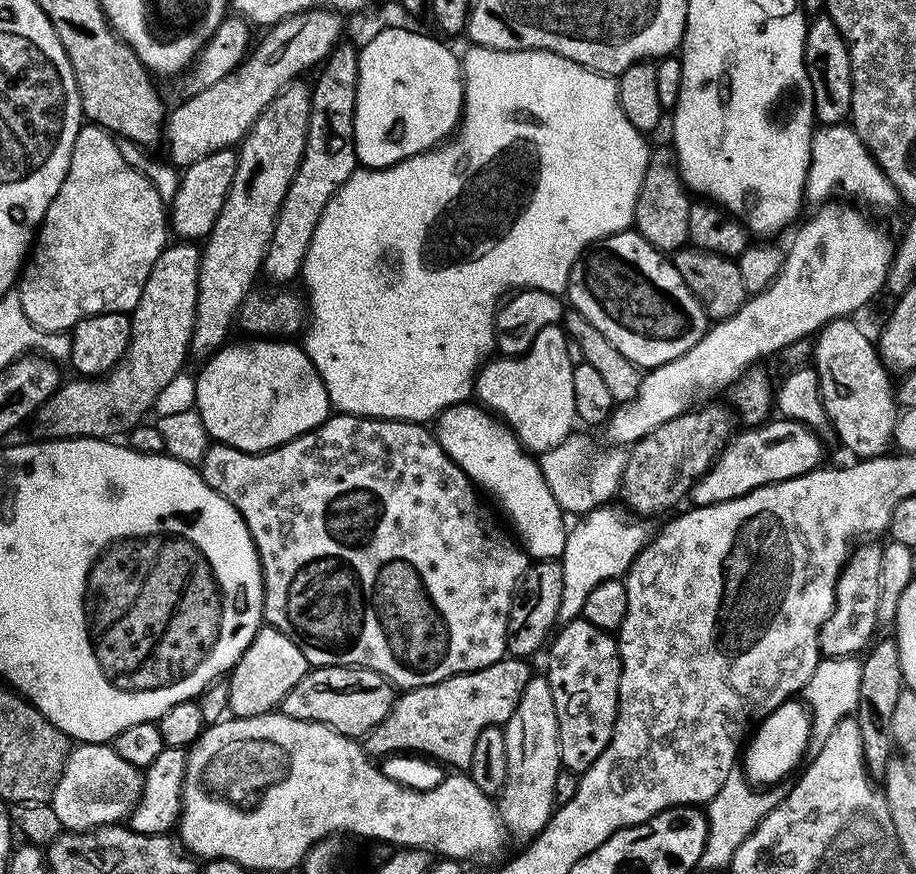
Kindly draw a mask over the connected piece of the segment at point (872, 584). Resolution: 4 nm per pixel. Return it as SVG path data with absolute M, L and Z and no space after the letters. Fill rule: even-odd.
M861 543L844 563L844 568L836 583L836 601L832 607L832 613L830 618L826 618L820 631L820 651L825 657L856 656L863 653L873 643L878 632L876 627L878 574L882 570L880 550L879 543Z

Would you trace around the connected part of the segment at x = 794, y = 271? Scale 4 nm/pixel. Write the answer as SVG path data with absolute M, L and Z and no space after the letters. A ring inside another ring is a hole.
M828 202L820 208L800 229L796 232L796 237L792 240L792 245L787 245L786 255L784 257L784 264L780 268L780 273L775 276L764 289L763 292L758 292L749 295L748 299L744 301L742 307L737 310L730 318L725 320L715 321L709 327L708 333L700 339L700 341L693 346L690 350L686 350L686 354L682 354L678 358L674 358L670 362L666 362L662 366L645 371L643 373L642 379L640 381L640 389L638 394L633 398L633 400L628 400L626 403L619 405L613 411L612 415L608 417L608 423L606 425L606 431L608 431L608 436L612 439L611 443L616 446L631 446L635 444L637 440L642 439L646 434L650 434L658 426L662 426L662 422L670 422L670 418L675 416L680 416L682 413L689 411L693 407L694 401L692 401L692 392L714 392L718 388L727 389L729 386L736 383L740 377L748 371L749 368L753 367L763 356L770 356L770 358L775 357L778 352L782 350L784 346L789 346L790 343L796 342L799 339L806 339L811 337L813 334L819 333L821 328L826 327L831 320L843 320L845 318L851 317L852 312L856 312L859 308L864 308L876 295L883 293L885 291L885 284L887 282L887 272L888 268L891 266L891 260L894 251L894 240L891 240L886 233L880 228L875 228L862 213L856 208L851 208L848 204L836 204L837 202Z

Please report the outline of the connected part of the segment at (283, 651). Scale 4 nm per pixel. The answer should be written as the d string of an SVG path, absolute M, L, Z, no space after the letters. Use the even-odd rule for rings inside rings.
M261 626L256 631L256 637L252 639L250 646L242 654L242 658L238 658L238 662L227 677L226 682L230 686L229 713L233 717L243 718L266 714L279 709L280 704L286 698L286 694L290 694L290 690L294 690L294 686L298 686L298 682L309 671L310 665L306 654L302 654L302 650L298 650L298 646L294 646L294 642L290 642L290 638L286 638L286 634L282 634L282 630Z

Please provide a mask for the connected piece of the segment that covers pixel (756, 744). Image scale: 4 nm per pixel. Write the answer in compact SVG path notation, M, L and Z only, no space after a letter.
M789 698L782 706L778 706L778 710L760 721L751 733L742 752L744 779L753 786L776 786L779 780L786 779L788 775L791 777L801 767L805 759L804 751L809 751L811 738L812 717L809 709L799 699Z

